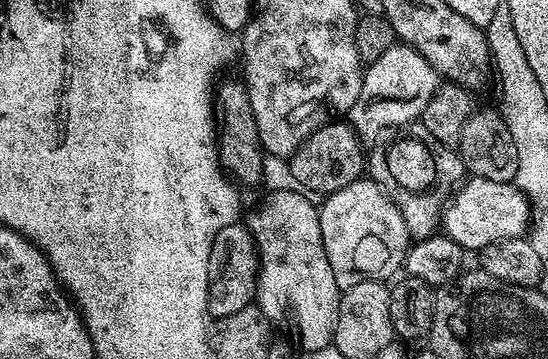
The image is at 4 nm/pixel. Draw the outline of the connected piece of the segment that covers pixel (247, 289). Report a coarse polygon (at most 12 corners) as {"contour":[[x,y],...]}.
{"contour":[[247,224],[210,247],[208,314],[253,304],[260,250]]}

